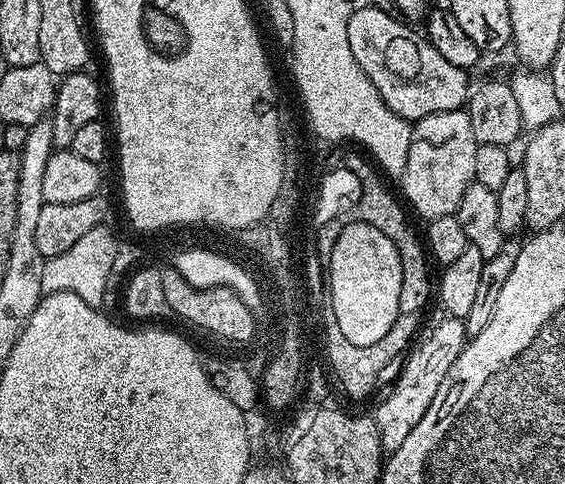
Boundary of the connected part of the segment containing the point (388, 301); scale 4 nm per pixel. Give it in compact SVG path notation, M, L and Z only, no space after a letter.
M351 222L335 239L327 268L327 286L339 331L358 347L368 347L383 339L383 335L391 331L391 323L402 316L399 311L400 282L401 264L395 243L391 243L383 231L367 223Z

